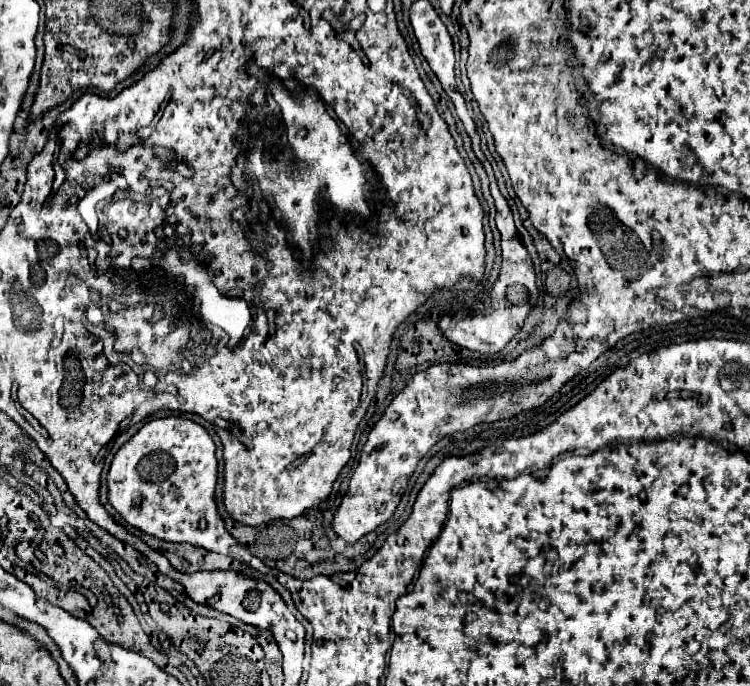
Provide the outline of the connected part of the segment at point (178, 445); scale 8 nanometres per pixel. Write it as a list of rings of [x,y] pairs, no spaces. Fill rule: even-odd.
[[[181,417],[145,423],[115,455],[109,475],[109,503],[139,531],[171,543],[189,543],[235,557],[235,539],[225,529],[215,505],[215,443],[195,421]]]

